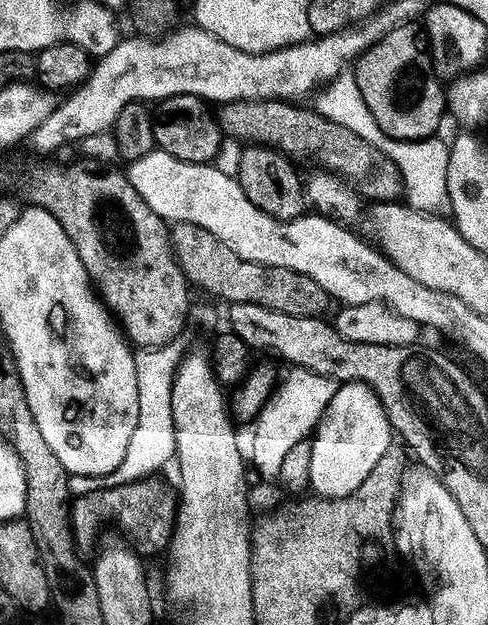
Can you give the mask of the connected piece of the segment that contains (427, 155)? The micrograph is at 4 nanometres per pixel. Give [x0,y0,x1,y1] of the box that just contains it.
[312,70,450,214]

